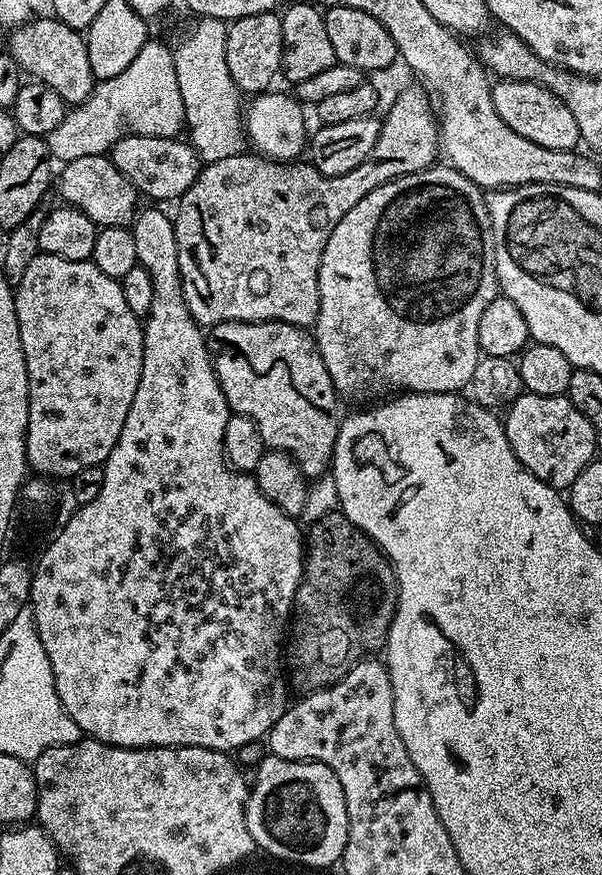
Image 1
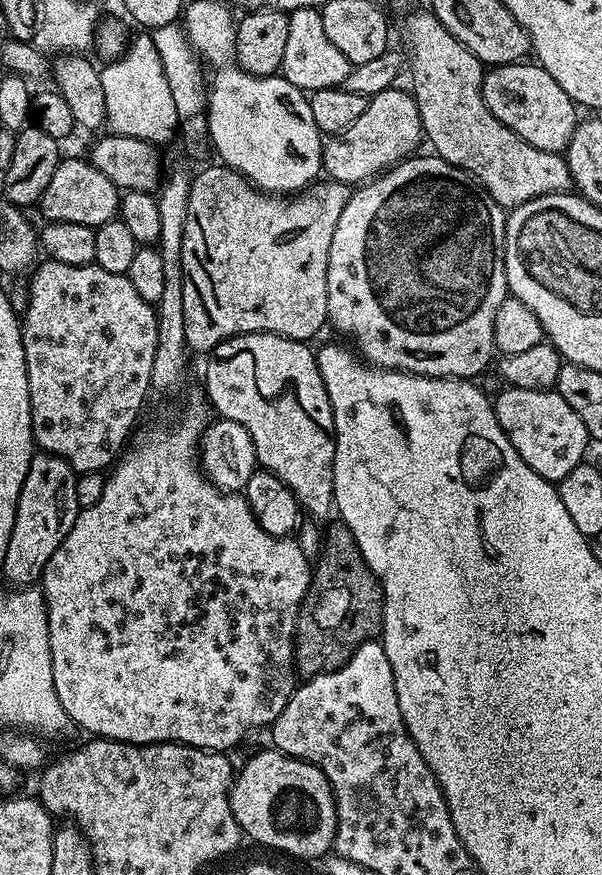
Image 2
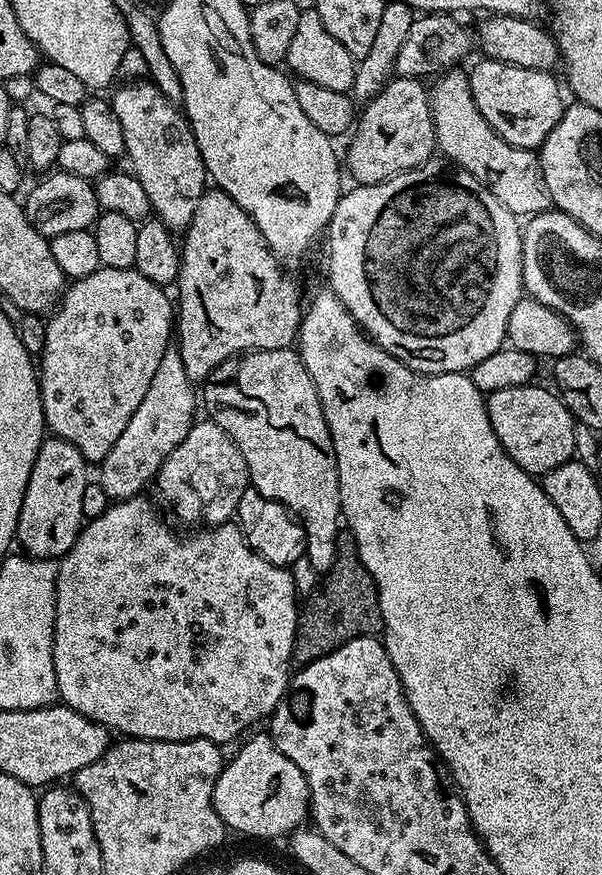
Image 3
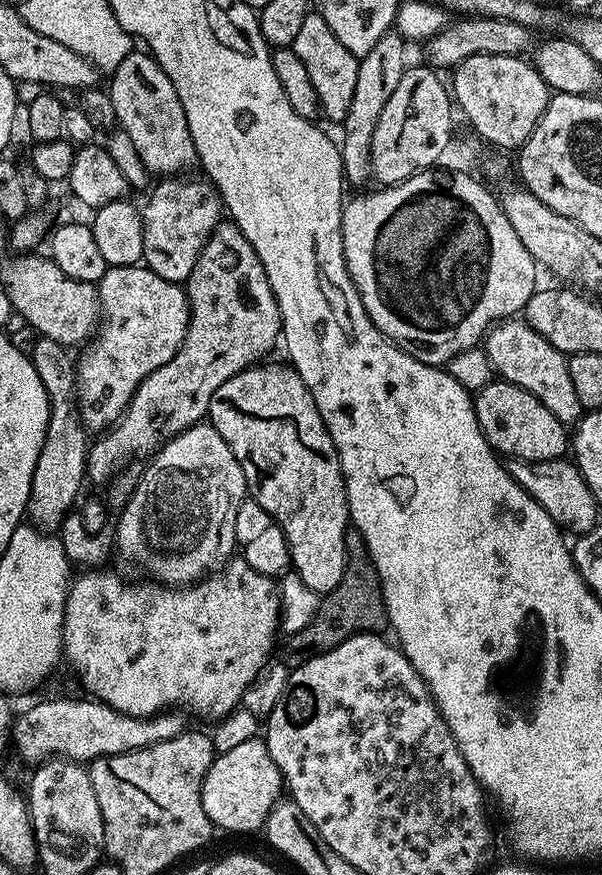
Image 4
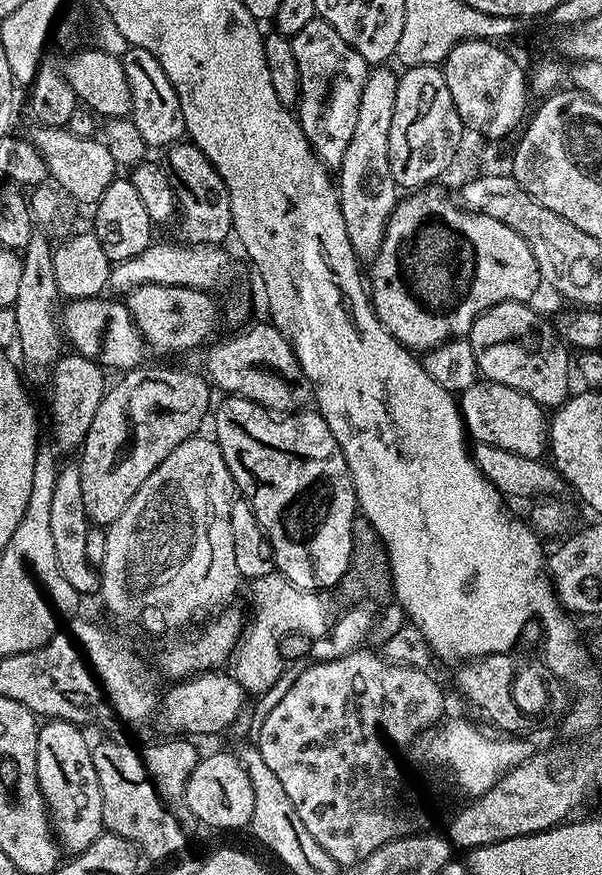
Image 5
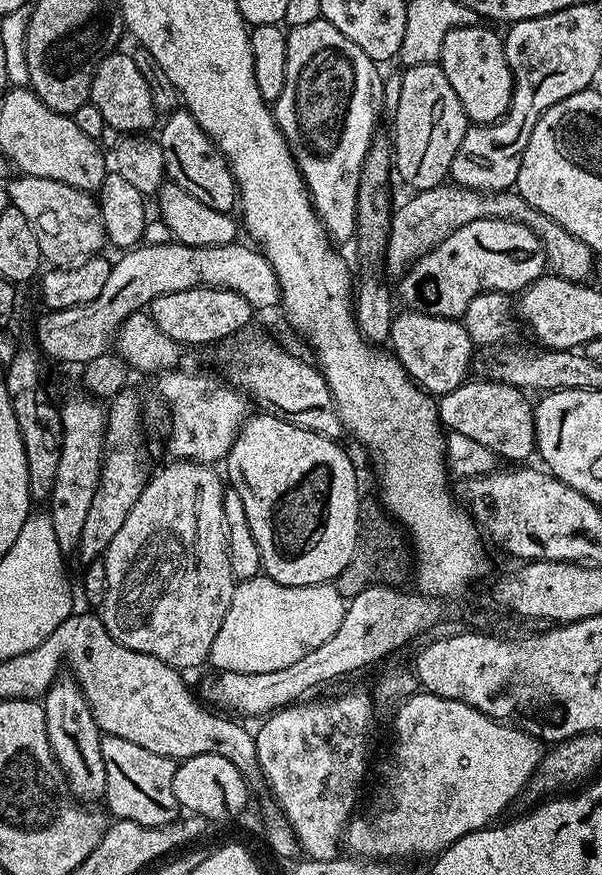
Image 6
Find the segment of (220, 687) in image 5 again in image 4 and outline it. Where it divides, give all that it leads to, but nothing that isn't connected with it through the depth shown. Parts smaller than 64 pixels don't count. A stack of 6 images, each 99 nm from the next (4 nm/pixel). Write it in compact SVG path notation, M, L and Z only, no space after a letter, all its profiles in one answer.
M56 698L40 702L15 717L10 730L13 749L31 766L53 758L67 758L89 763L100 756L126 754L166 742L185 731L185 713L180 710L159 712L157 716L131 716L114 710L108 704L90 698Z

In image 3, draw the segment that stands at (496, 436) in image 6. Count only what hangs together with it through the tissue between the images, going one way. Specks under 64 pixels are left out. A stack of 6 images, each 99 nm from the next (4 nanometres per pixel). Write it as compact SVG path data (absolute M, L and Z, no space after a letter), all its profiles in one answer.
M533 382L510 386L506 390L494 390L487 393L486 403L490 426L494 426L494 434L498 434L498 442L502 442L506 454L510 454L510 458L514 458L522 470L543 478L550 470L575 457L576 419L551 387L539 388L538 385Z

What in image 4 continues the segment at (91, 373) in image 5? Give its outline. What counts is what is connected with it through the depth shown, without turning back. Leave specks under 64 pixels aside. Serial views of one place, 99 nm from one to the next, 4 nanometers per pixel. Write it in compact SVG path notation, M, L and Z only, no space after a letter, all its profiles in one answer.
M45 336L39 337L35 341L37 344L30 348L30 355L32 358L32 365L34 366L34 370L38 370L38 378L42 378L42 386L46 386L46 394L48 395L48 404L52 409L50 410L50 418L48 419L48 425L46 426L46 438L42 442L42 450L38 454L38 466L34 466L34 478L31 479L31 494L28 499L28 511L27 517L29 521L41 531L52 532L56 529L59 529L61 522L64 521L65 517L71 513L71 510L75 507L77 500L79 499L79 492L82 488L82 482L85 483L86 473L88 470L88 450L90 447L90 436L86 431L84 423L80 420L80 410L76 402L76 360L74 356L71 356L69 349L65 347L63 344L59 344L58 342L54 342L50 338L46 338Z

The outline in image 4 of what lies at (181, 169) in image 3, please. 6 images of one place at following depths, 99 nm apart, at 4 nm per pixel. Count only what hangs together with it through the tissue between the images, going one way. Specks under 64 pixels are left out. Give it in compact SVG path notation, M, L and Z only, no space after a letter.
M140 51L128 53L110 73L112 85L107 85L106 91L110 102L114 102L119 129L129 135L149 173L154 176L176 176L197 161L193 138L174 84L151 53Z

